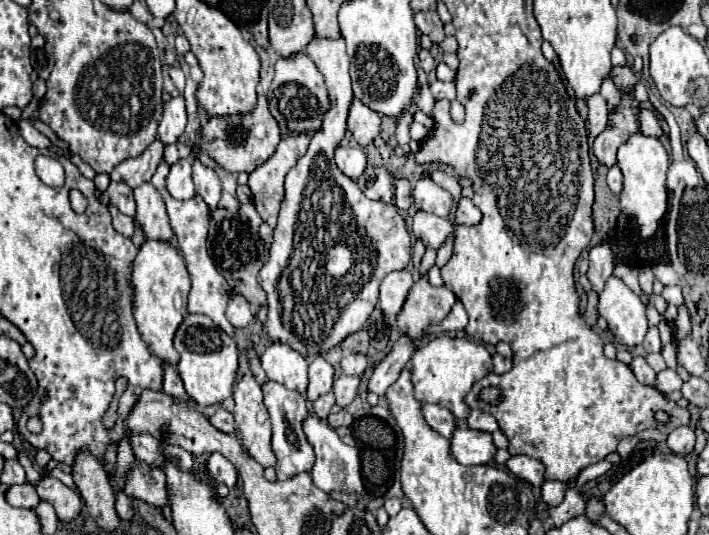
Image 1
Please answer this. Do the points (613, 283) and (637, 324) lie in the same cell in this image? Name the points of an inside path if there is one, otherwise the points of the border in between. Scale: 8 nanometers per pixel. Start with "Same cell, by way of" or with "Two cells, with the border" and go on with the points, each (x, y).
Same cell, by way of (628, 305)

